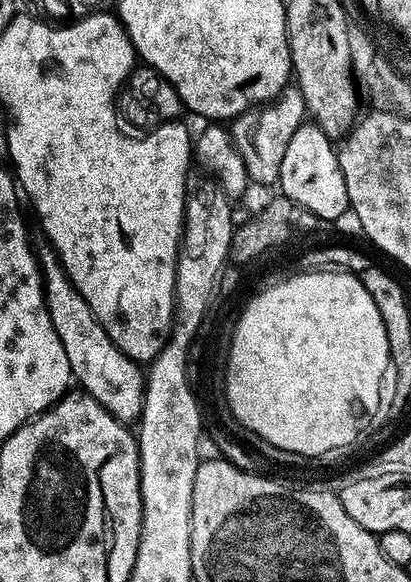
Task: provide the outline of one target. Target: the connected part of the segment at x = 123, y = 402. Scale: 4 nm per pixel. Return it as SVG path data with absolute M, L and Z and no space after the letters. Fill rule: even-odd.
M52 245L37 246L35 253L41 267L41 276L45 287L45 306L55 324L55 332L67 352L67 364L70 375L81 381L80 389L91 395L108 414L112 414L122 424L136 423L141 416L143 399L146 396L146 383L142 375L132 374L130 359L114 344L111 336L101 326L101 321L91 312L91 304L75 288L73 281L58 261ZM117 362L117 367L113 367Z

